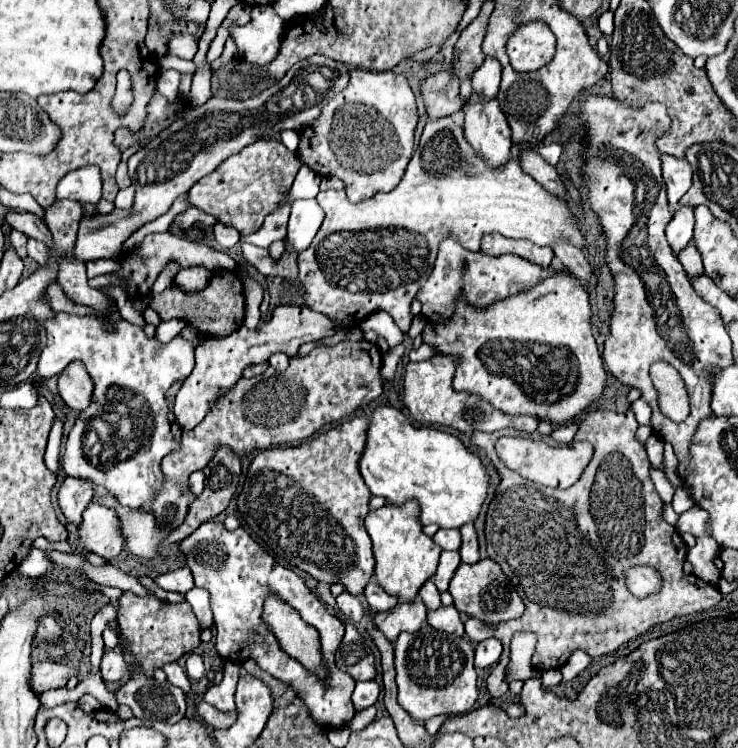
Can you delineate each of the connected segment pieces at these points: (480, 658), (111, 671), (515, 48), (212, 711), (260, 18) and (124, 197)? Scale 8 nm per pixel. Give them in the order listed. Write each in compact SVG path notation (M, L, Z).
M487 638L487 640L479 642L475 646L475 666L491 668L499 660L501 650L503 650L503 646L501 646L501 640L497 640L497 638Z
M117 644L111 650L103 652L101 658L101 676L105 682L117 682L121 680L125 674L129 674L129 664L125 662L125 648L121 648L121 644Z
M533 22L517 28L507 44L507 54L517 72L533 72L553 58L555 45L549 26Z
M199 702L195 712L199 718L205 720L207 726L213 726L213 728L231 728L231 724L235 724L235 720L237 720L237 710L223 714L207 702Z
M257 4L251 8L249 24L233 26L231 36L243 60L251 64L269 64L283 36L283 20L275 14L273 4Z
M133 186L121 188L119 194L117 194L117 198L115 198L115 208L131 208L133 194L135 194L135 188Z

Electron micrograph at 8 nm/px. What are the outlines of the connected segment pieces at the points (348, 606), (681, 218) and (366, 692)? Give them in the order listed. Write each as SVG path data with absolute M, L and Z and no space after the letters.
M343 592L343 594L337 596L337 604L339 604L341 612L343 612L351 622L355 622L355 624L361 622L361 618L363 618L363 614L365 614L365 608L363 608L363 604L361 604L361 600L359 600L357 596L353 596L353 594L349 594L349 592Z
M679 208L667 226L667 240L675 254L679 254L693 236L693 208Z
M375 680L355 684L355 692L351 696L355 710L363 710L363 708L373 706L377 702L377 698L379 698L379 686Z

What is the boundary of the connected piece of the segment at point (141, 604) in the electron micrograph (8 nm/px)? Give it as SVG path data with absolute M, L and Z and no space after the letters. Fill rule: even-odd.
M124 591L119 599L131 599L135 604L120 604L117 624L119 624L119 640L127 644L133 658L141 664L145 676L153 676L155 668L163 668L169 662L179 660L183 654L193 652L201 638L199 638L199 622L189 606L189 602L169 604L161 602L155 596L141 598L129 591Z

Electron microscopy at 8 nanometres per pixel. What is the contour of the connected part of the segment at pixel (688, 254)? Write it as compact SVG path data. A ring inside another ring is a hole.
M693 242L689 244L689 248L685 248L685 252L681 252L679 262L683 264L687 278L693 282L693 278L699 278L703 274L703 264L701 264L701 256L697 252L697 248L693 246Z

